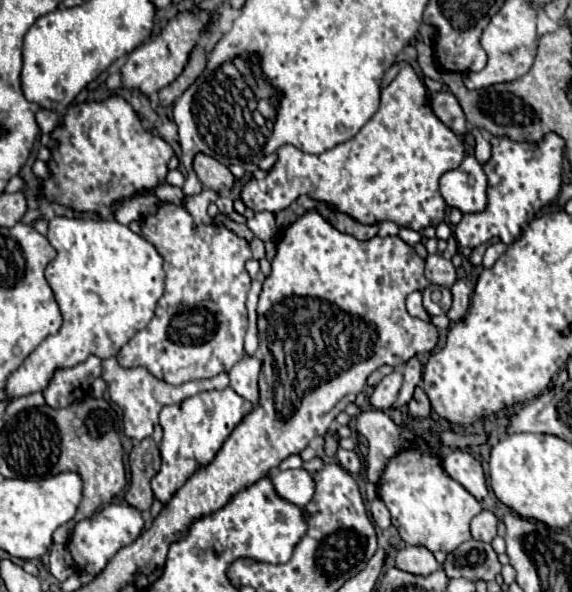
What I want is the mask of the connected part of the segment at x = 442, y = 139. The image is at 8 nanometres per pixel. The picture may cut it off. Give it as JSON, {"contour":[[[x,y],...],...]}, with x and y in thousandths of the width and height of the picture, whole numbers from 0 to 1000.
{"contour":[[[708,110],[694,123],[694,130],[670,150],[663,188],[631,215],[631,221],[617,235],[561,262],[530,258],[512,245],[491,248],[484,262],[488,262],[484,275],[460,306],[439,302],[435,309],[425,313],[421,336],[435,353],[449,360],[453,356],[484,360],[505,350],[523,329],[537,326],[558,340],[572,340],[575,346],[582,346],[593,356],[603,356],[607,363],[617,363],[617,370],[624,370],[628,377],[687,373],[698,383],[740,390],[750,380],[764,383],[778,367],[781,346],[767,326],[767,299],[778,289],[802,282],[802,275],[813,269],[813,245],[802,228],[795,228],[781,211],[774,211],[764,201],[764,194],[750,181],[747,150],[740,137],[729,130],[719,110]]]}

